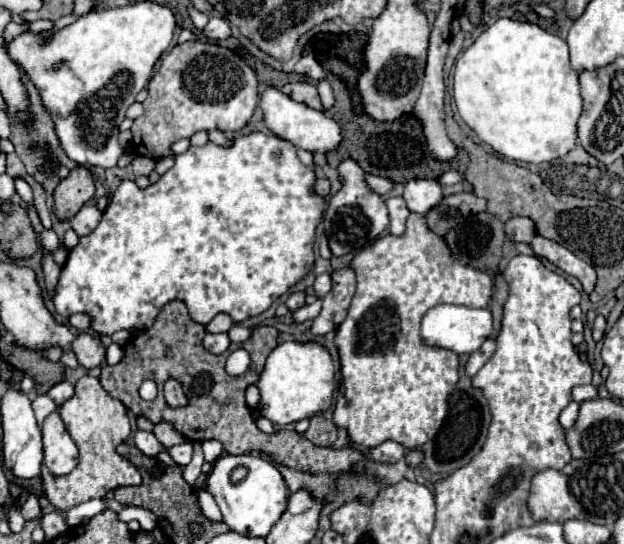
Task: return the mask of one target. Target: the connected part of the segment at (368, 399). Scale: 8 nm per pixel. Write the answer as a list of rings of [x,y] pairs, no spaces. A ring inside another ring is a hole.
[[[411,213],[403,235],[381,235],[373,245],[361,249],[351,269],[357,277],[357,291],[353,295],[349,313],[339,325],[335,345],[341,361],[341,381],[337,391],[337,403],[333,411],[333,423],[349,431],[353,443],[365,447],[377,447],[383,441],[397,441],[403,447],[421,447],[439,431],[447,415],[447,399],[457,385],[459,359],[453,351],[433,349],[423,345],[419,337],[421,317],[427,309],[441,303],[461,303],[467,307],[487,307],[491,301],[493,281],[487,273],[461,265],[449,251],[443,237],[435,235],[423,215]]]

